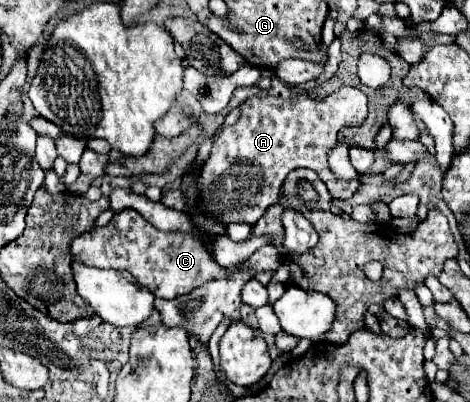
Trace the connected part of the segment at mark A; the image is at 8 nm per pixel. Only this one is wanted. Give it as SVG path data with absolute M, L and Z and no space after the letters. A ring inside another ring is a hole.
M342 87L324 101L312 101L304 95L294 101L284 101L272 95L244 101L240 119L230 127L222 127L214 135L210 157L202 165L202 173L196 177L200 195L198 209L224 225L256 225L264 211L278 201L284 177L296 167L314 169L334 199L352 197L358 189L358 181L334 177L328 165L328 153L338 143L338 131L344 125L362 125L366 115L368 97L356 87Z

